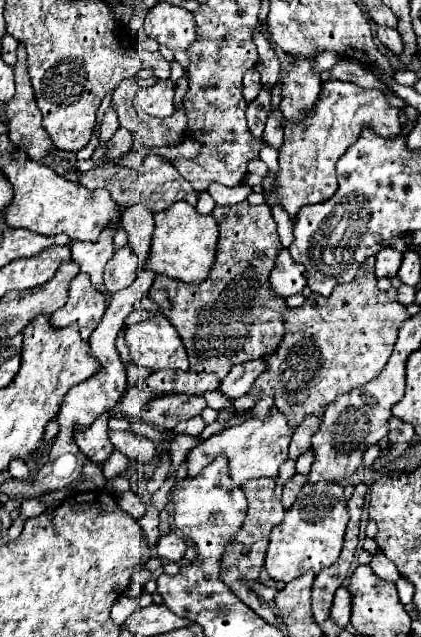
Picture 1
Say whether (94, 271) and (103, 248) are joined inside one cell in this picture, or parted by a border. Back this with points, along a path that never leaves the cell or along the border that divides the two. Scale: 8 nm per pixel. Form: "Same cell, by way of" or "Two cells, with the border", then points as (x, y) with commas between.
Same cell, by way of (93, 252)

